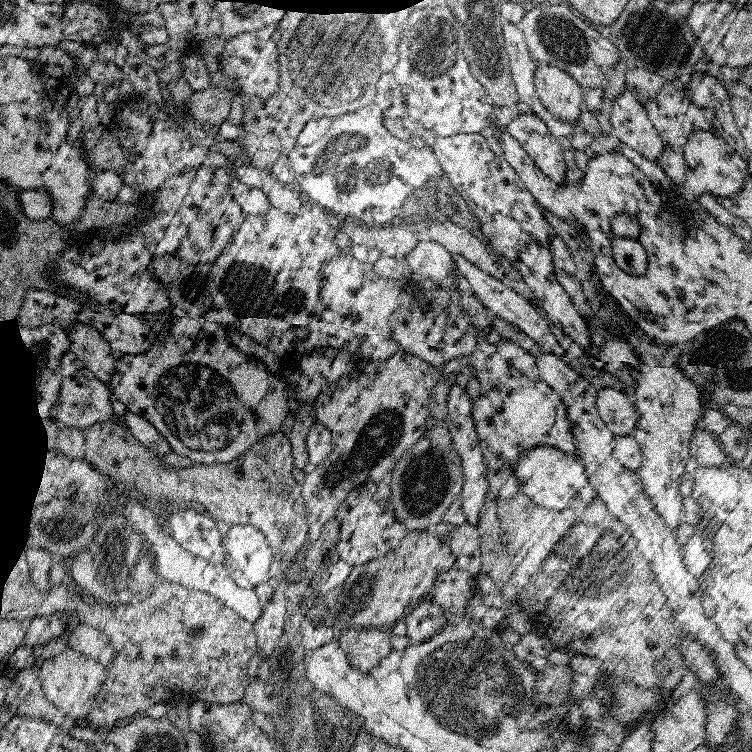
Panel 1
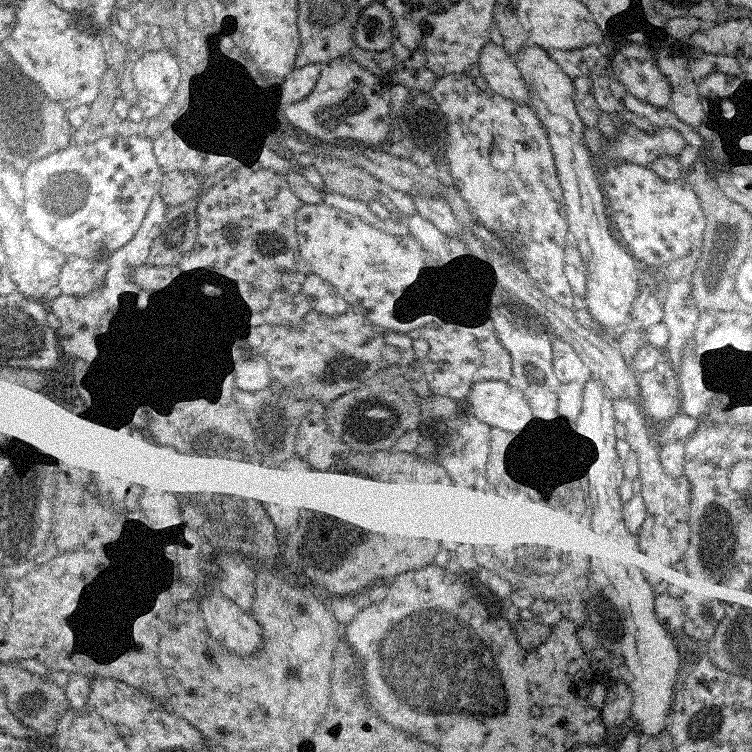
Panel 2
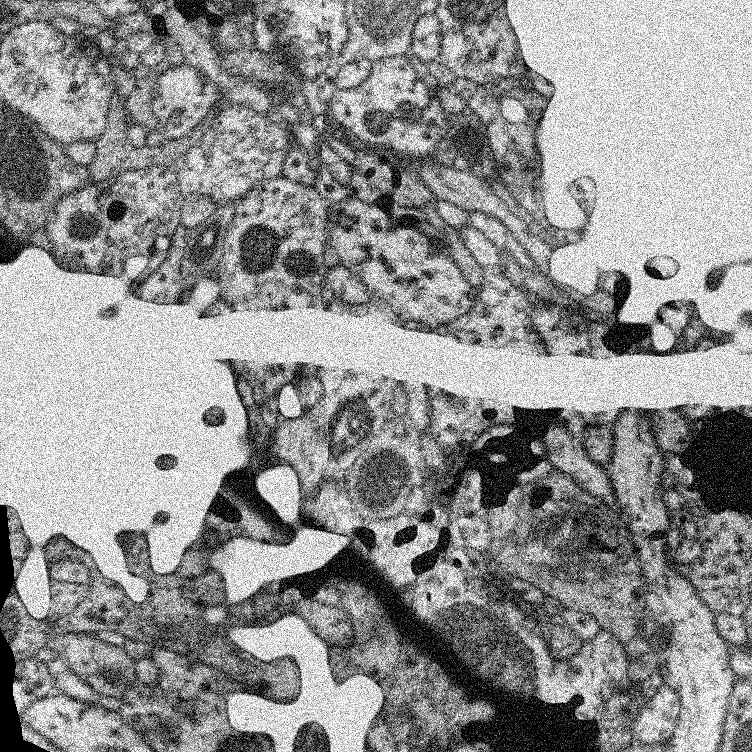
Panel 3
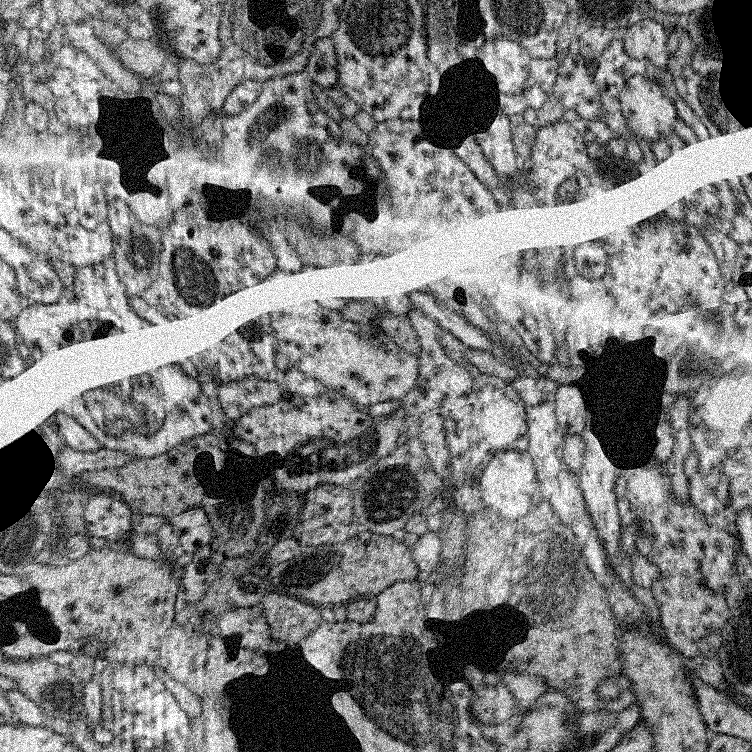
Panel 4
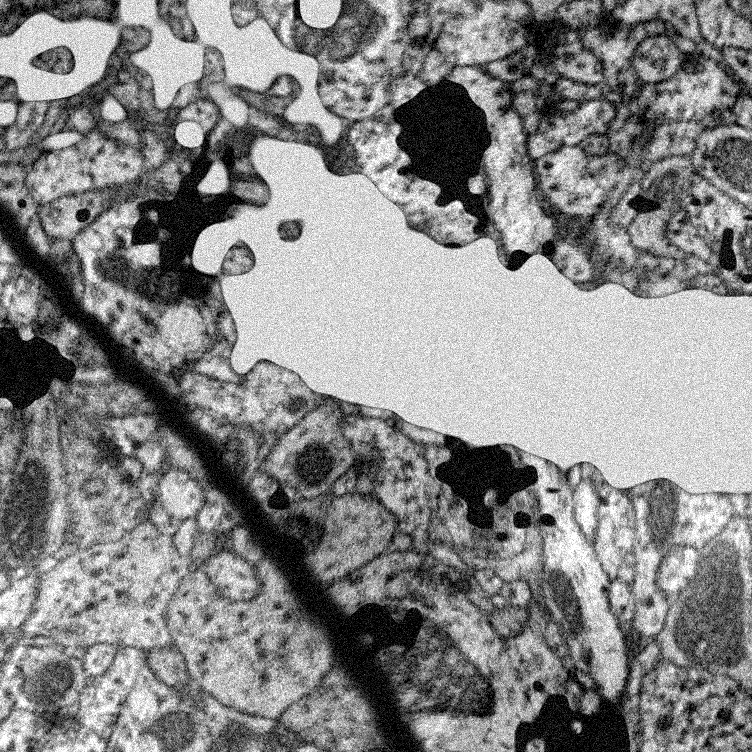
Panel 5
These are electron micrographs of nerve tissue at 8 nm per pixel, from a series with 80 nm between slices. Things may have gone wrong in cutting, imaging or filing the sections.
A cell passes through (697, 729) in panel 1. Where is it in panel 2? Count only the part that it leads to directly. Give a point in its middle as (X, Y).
(617, 710)

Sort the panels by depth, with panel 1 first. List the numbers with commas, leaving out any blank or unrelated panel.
1, 4, 3, 2, 5

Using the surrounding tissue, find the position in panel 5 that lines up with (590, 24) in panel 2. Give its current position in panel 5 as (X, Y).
(523, 25)

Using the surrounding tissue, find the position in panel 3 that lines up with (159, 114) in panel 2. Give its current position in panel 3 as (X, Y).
(182, 134)

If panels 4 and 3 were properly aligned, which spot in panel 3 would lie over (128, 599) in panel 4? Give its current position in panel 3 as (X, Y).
(194, 592)

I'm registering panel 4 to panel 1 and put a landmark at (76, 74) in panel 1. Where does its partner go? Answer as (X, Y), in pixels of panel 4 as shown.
(10, 9)

